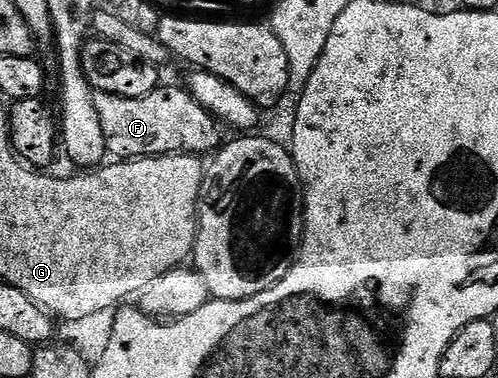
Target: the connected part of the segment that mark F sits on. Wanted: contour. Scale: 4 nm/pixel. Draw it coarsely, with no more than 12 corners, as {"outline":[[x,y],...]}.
{"outline":[[188,89],[94,93],[114,159],[205,156],[217,119]]}

